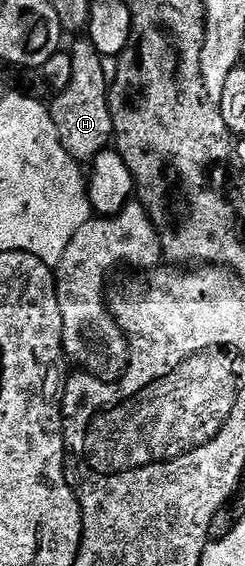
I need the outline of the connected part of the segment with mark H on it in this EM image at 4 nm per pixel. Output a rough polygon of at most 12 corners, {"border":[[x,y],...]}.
{"border":[[93,60],[74,63],[58,95],[57,127],[78,162],[115,136],[111,80]]}

